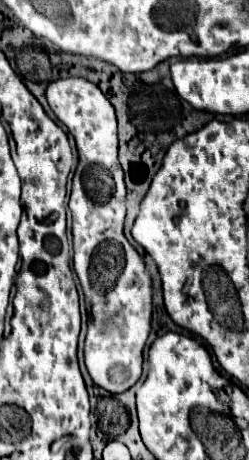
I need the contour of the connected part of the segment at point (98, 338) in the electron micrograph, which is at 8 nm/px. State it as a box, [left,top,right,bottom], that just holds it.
[46,77,152,393]

